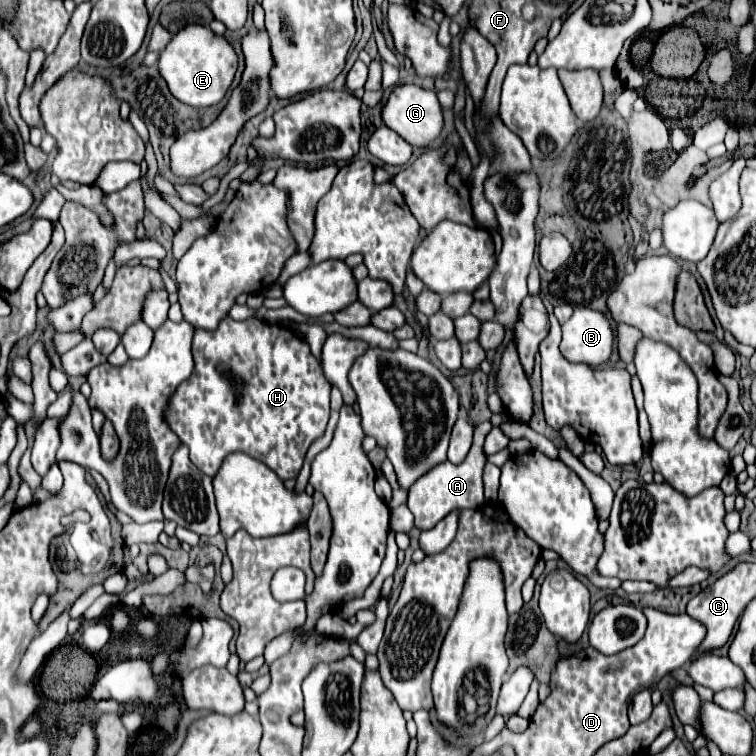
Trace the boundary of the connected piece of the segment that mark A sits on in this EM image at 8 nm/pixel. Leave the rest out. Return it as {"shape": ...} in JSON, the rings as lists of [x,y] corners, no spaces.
{"shape":[[[490,421],[483,422],[476,426],[473,435],[473,444],[466,457],[460,465],[454,465],[450,461],[434,465],[428,473],[424,473],[414,487],[408,491],[408,507],[414,513],[416,527],[422,531],[432,529],[440,519],[444,519],[452,509],[478,509],[484,503],[482,495],[482,469],[486,463],[486,455],[482,451],[486,435],[491,431],[493,425]]]}

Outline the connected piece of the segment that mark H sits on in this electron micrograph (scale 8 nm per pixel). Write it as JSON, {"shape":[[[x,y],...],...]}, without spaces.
{"shape":[[[226,317],[214,331],[196,329],[192,353],[196,361],[194,375],[180,385],[166,409],[166,421],[188,445],[192,463],[212,477],[228,453],[244,451],[268,465],[282,481],[296,479],[308,447],[324,435],[330,417],[330,383],[310,353],[310,345],[280,323],[270,325],[256,317],[246,321]]]}

